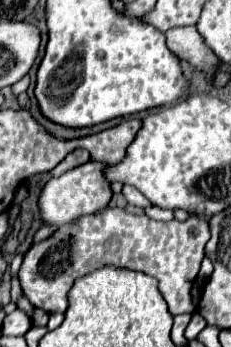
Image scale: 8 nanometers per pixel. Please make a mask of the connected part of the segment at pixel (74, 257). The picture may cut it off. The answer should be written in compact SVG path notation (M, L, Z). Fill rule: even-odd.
M104 209L100 213L82 215L62 225L46 241L34 243L24 255L20 267L20 283L32 307L46 313L64 313L68 307L68 291L74 281L90 271L114 265L150 273L158 281L158 291L168 303L172 315L194 313L190 289L204 259L204 245L210 239L208 221L202 217L188 217L186 221L154 221L146 215L130 215L124 209Z

